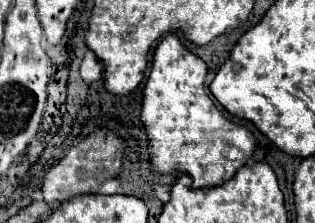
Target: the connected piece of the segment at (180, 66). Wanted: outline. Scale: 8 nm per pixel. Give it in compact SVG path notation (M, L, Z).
M167 35L155 49L141 107L151 173L185 173L193 179L193 189L205 187L203 169L211 161L219 161L225 167L225 181L229 181L237 169L247 163L255 147L251 131L225 119L213 99L205 93L205 75L207 65L187 51L177 35Z

